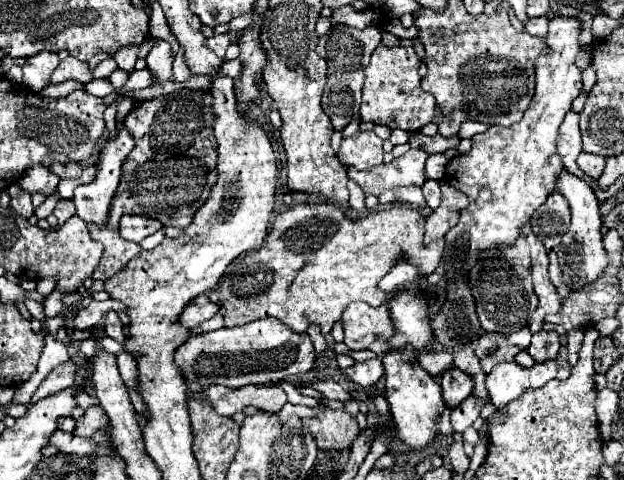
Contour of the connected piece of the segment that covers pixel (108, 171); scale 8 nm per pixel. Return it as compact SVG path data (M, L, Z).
M121 130L113 142L103 144L101 152L99 152L99 172L97 178L91 184L85 186L77 186L75 188L75 196L73 202L77 206L77 216L83 218L87 224L97 224L97 226L105 226L109 220L109 210L111 210L111 202L115 196L115 190L119 186L119 176L121 176L121 166L123 160L127 158L127 154L133 150L133 138L127 130Z

